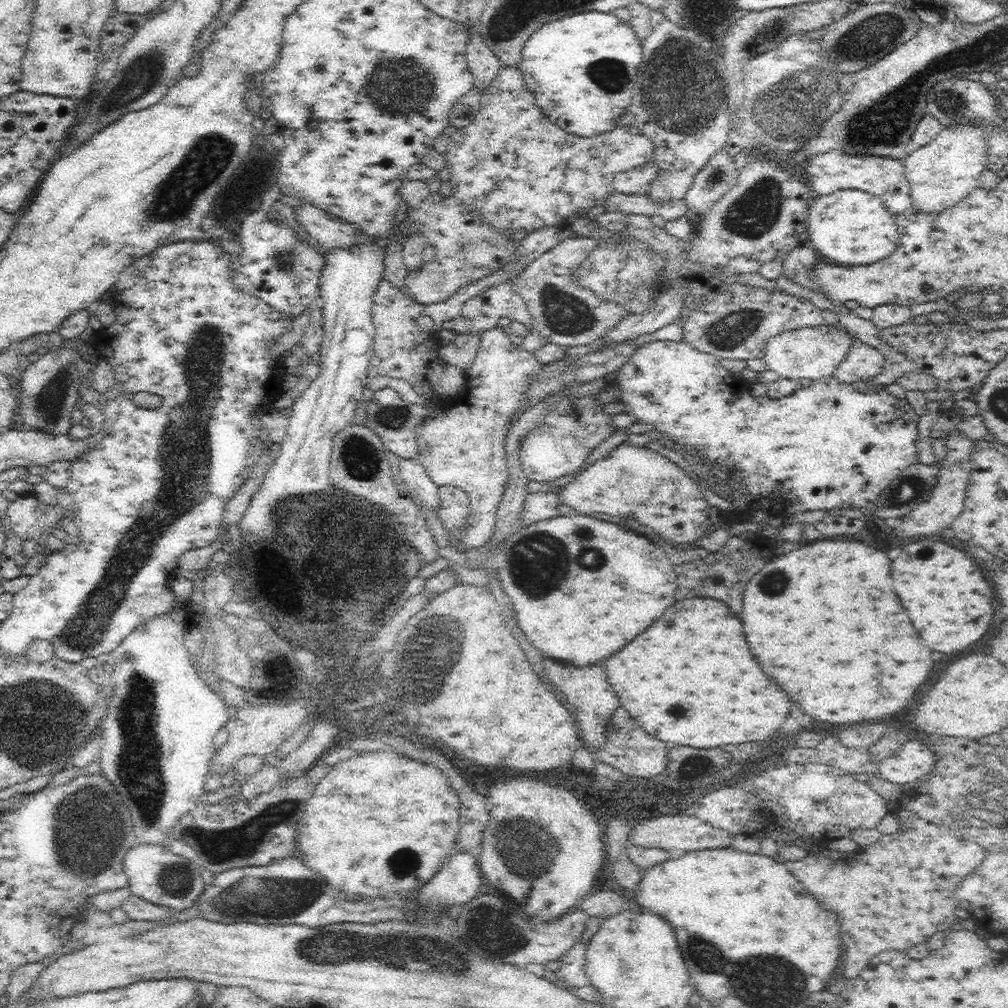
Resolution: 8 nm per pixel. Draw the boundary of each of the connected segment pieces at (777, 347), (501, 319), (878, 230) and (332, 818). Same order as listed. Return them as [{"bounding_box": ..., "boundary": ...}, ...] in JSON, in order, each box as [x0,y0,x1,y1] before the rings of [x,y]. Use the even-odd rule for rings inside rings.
[{"bounding_box":[762,325,850,383],"boundary":[[[827,325],[822,329],[797,328],[769,339],[763,346],[762,362],[767,370],[776,372],[778,376],[802,378],[805,383],[827,381],[834,374],[834,368],[844,360],[850,344],[850,337],[846,333],[832,332]]]},{"bounding_box":[460,281,525,336],"boundary":[[[506,281],[465,302],[460,329],[462,336],[478,335],[499,323],[519,327],[525,320],[524,301]]]},{"bounding_box":[807,190,896,265],"boundary":[[[838,190],[828,196],[820,196],[808,209],[807,232],[809,244],[820,250],[826,258],[840,265],[870,264],[892,254],[896,244],[894,216],[886,210],[878,196],[864,190]]]},{"bounding_box":[297,750,462,900],"boundary":[[[370,750],[340,760],[326,770],[320,782],[311,778],[308,794],[312,796],[306,800],[297,830],[297,858],[307,866],[312,879],[327,881],[350,900],[403,898],[426,884],[455,853],[462,804],[440,768],[398,752]]]}]

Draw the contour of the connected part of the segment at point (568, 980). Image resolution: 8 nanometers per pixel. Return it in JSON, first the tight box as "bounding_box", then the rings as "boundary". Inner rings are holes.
{"bounding_box":[551,938,588,989],"boundary":[[[586,938],[572,946],[554,964],[551,976],[564,987],[574,989],[588,985],[588,978],[584,973],[585,946]]]}

